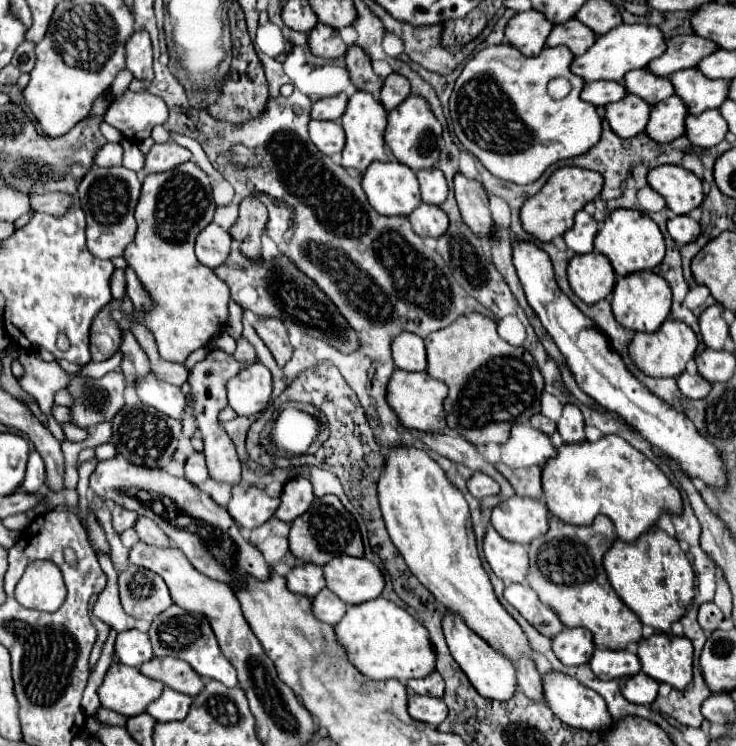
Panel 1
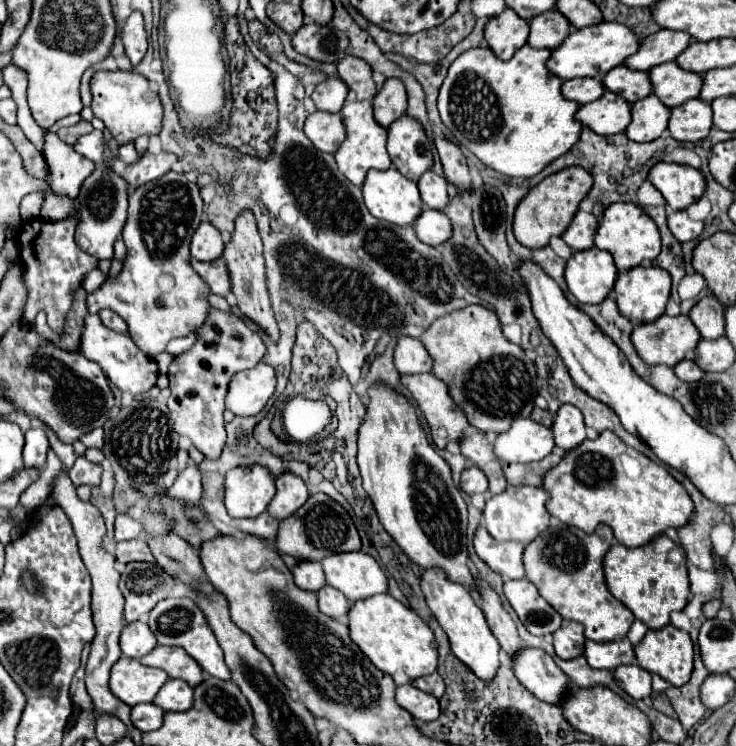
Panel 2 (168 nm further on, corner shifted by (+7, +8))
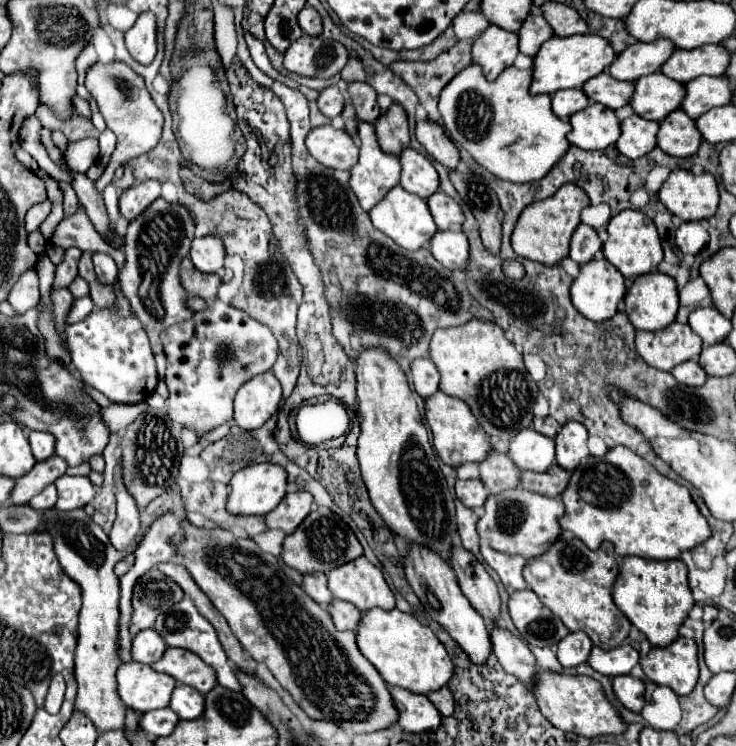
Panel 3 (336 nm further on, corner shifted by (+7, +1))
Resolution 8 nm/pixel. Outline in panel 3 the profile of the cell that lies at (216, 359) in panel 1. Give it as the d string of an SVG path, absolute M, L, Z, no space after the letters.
M220 299L208 303L208 309L194 313L192 319L168 327L162 335L162 345L168 361L164 381L170 391L170 419L182 423L186 429L192 429L196 433L206 433L226 423L232 417L232 401L240 385L252 379L254 375L270 371L278 357L278 341L272 335L272 331L266 325L252 319L248 313L232 305L226 305Z

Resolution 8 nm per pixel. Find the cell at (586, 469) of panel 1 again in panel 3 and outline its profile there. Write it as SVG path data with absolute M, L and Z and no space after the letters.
M614 447L604 457L586 457L562 493L566 513L560 527L572 531L590 549L610 541L620 557L638 555L654 561L680 559L684 551L704 543L712 531L686 487L660 475L628 447Z

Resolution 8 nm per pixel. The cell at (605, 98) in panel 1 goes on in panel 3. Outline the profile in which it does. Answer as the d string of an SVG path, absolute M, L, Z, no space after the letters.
M582 89L556 91L556 95L552 95L552 111L560 119L570 117L572 113L576 113L584 107L588 107L588 97L584 95Z

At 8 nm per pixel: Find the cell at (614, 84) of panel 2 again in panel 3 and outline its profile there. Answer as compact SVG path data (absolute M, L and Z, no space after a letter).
M600 73L592 79L588 79L588 83L584 83L586 97L592 103L602 103L610 109L618 109L628 105L628 99L634 93L634 83L630 81L616 81L610 73Z

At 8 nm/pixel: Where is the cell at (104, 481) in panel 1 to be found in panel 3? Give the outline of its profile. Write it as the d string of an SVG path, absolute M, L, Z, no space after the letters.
M62 475L60 479L56 479L54 485L58 489L56 509L60 509L60 511L72 511L72 509L84 507L96 495L96 487L90 483L88 477Z

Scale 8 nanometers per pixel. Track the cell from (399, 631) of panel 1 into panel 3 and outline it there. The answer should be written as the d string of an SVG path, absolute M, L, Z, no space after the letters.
M370 609L358 625L356 639L362 655L378 669L382 679L410 693L428 695L430 691L442 689L448 685L454 673L452 659L434 631L422 625L414 615L402 613L398 609Z

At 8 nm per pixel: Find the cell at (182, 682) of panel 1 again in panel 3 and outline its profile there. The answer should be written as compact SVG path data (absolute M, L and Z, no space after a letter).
M166 649L164 657L152 665L160 673L172 675L178 683L190 685L200 693L208 693L216 685L216 673L202 659L196 659L190 651Z

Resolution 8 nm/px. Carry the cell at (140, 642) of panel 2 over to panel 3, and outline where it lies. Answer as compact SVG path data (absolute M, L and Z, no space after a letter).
M144 629L132 641L132 659L150 665L156 663L166 649L168 645L164 645L164 639L160 639L160 635L156 635L154 629Z

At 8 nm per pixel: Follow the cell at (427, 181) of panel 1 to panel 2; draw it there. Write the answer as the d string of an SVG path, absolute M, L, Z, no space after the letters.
M432 170L424 172L424 176L420 176L418 180L418 190L422 196L422 202L428 208L436 208L442 210L448 204L448 192L446 192L446 180L438 174L434 174Z

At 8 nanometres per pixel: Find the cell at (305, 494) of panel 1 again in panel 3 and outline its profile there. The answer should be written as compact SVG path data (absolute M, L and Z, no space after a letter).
M306 491L288 493L276 509L266 515L266 525L270 529L282 529L284 533L292 533L312 511L312 495Z

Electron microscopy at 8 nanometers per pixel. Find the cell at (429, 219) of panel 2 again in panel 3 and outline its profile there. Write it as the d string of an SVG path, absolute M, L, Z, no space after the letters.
M438 231L430 241L430 253L452 271L466 271L470 263L468 239L462 231Z

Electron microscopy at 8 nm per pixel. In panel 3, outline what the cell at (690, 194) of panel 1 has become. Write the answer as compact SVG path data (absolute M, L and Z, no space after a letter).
M674 169L664 181L658 199L682 221L710 219L718 209L718 183L712 173L694 175L686 169Z

